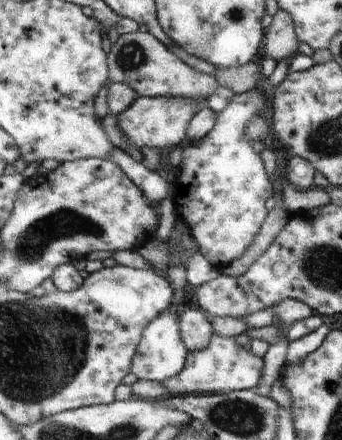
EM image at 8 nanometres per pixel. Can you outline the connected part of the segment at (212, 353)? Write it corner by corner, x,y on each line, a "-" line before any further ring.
214,333
212,343
206,349
190,352
187,365
176,377
160,382
167,396
192,394
217,394
229,391
254,390
262,379
264,358
236,345
235,337

